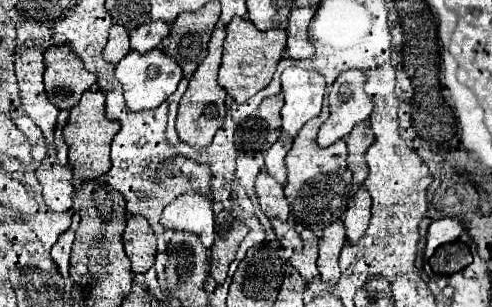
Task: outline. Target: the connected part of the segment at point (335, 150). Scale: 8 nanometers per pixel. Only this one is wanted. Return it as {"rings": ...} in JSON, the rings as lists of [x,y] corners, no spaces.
{"rings":[[[324,102],[322,112],[318,118],[310,120],[294,138],[290,152],[286,154],[286,186],[284,196],[290,204],[290,216],[294,222],[302,224],[304,228],[318,232],[324,230],[328,224],[342,218],[346,210],[346,202],[352,190],[352,174],[346,168],[346,142],[338,140],[328,148],[318,148],[316,132],[328,120],[328,104]]]}

